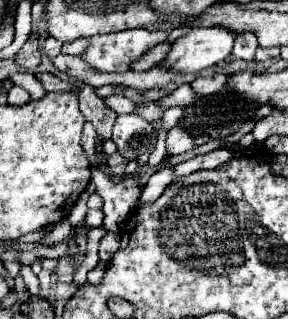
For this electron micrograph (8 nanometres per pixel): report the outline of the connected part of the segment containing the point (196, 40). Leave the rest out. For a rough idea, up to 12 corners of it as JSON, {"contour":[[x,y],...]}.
{"contour":[[192,29],[158,65],[198,73],[224,61],[236,35]]}

